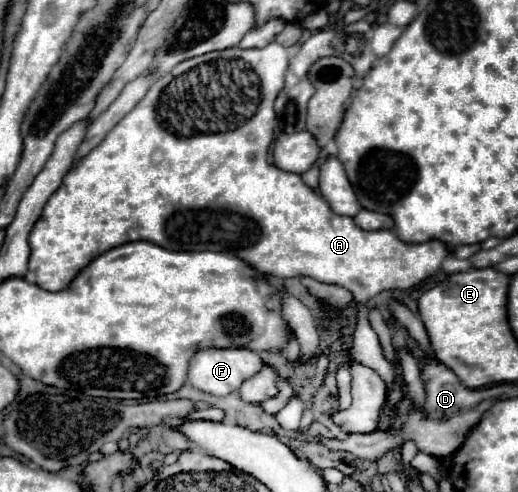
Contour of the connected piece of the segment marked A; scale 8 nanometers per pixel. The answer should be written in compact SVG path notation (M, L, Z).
M271 42L265 48L251 48L251 50L241 50L241 48L227 48L221 52L209 52L197 58L189 58L181 64L177 64L171 72L161 74L153 86L149 88L149 92L145 94L145 98L105 136L105 140L95 146L85 158L81 158L81 162L67 172L67 176L63 178L63 184L59 186L59 190L49 198L49 202L43 208L41 218L35 222L31 236L29 236L29 246L31 246L31 258L29 258L29 270L35 272L35 284L41 286L43 290L63 290L95 256L111 250L113 246L121 246L129 240L149 240L155 242L163 248L169 250L195 250L195 252L205 252L205 250L213 250L213 252L227 252L233 254L237 258L241 258L245 264L249 264L251 268L255 268L259 274L273 274L277 278L291 278L291 276L309 276L317 282L325 282L325 284L337 284L337 286L345 286L349 292L353 292L355 300L359 302L359 324L357 330L353 334L353 348L351 348L351 356L345 364L341 364L337 368L336 382L339 395L340 410L347 409L352 402L351 396L351 374L349 374L349 366L351 362L361 362L363 366L373 368L377 374L381 374L381 378L387 382L387 392L391 392L393 386L393 370L389 366L389 362L383 356L379 338L375 334L375 330L371 328L371 324L367 322L367 296L375 296L383 290L407 290L417 286L419 282L431 278L433 274L437 274L441 270L441 264L447 256L451 256L451 248L441 242L441 240L429 240L423 244L405 244L401 242L391 230L375 230L375 232L367 232L361 230L359 226L355 226L353 218L349 216L339 216L333 214L333 210L329 210L329 204L323 200L321 194L317 194L315 190L307 188L301 180L299 174L291 174L291 172L283 172L277 166L267 162L267 152L271 146L271 138L273 138L273 128L275 128L275 112L273 112L273 102L277 98L277 94L283 88L283 80L285 80L285 70L287 70L287 50L277 44Z

